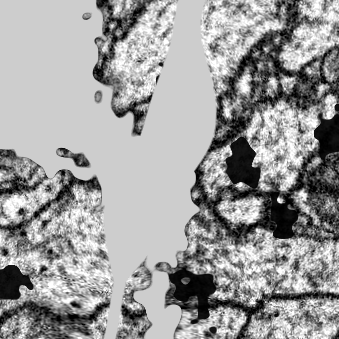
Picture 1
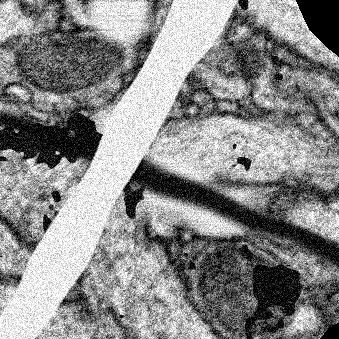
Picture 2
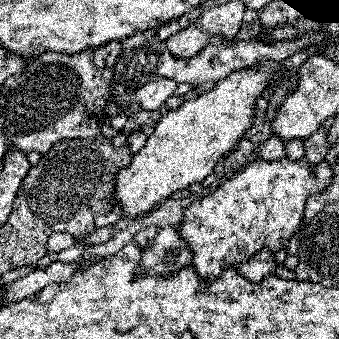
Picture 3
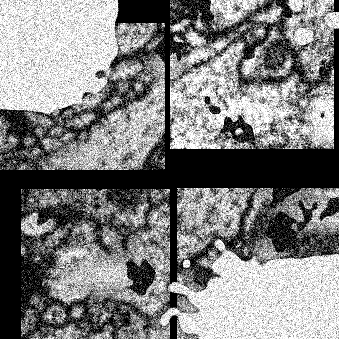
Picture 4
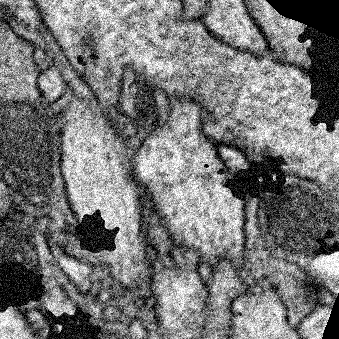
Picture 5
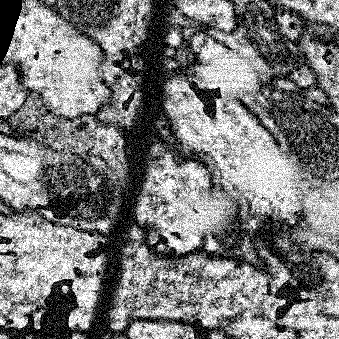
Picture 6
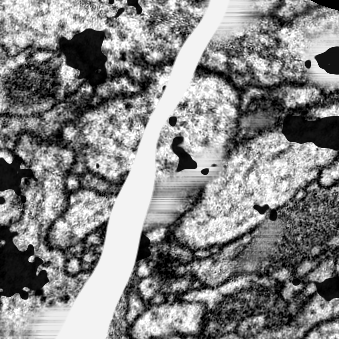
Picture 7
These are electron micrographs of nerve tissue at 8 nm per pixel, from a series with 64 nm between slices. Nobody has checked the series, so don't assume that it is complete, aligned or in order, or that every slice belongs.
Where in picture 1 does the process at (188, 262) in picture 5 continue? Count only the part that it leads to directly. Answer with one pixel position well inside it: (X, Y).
(273, 89)

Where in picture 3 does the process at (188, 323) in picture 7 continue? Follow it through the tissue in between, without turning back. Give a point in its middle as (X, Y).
(226, 21)

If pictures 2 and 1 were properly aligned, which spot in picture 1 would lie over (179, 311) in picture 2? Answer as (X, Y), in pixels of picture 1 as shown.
(324, 249)

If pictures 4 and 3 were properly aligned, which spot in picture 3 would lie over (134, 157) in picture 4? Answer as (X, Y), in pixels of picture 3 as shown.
(202, 156)

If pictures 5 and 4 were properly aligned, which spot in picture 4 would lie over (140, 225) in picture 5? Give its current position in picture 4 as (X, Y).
(141, 165)

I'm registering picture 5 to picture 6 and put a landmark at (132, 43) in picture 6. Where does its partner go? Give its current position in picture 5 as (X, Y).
(193, 335)

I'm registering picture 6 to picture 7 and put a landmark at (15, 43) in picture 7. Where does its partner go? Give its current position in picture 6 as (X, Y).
(46, 227)

